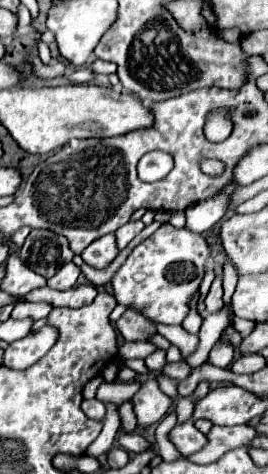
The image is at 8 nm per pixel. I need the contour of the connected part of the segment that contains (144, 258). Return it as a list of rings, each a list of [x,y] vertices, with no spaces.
[[[161,225],[149,239],[133,249],[125,265],[113,277],[113,295],[117,303],[135,309],[147,319],[163,325],[181,325],[191,311],[191,299],[205,277],[205,263],[211,255],[207,239],[187,229]]]

